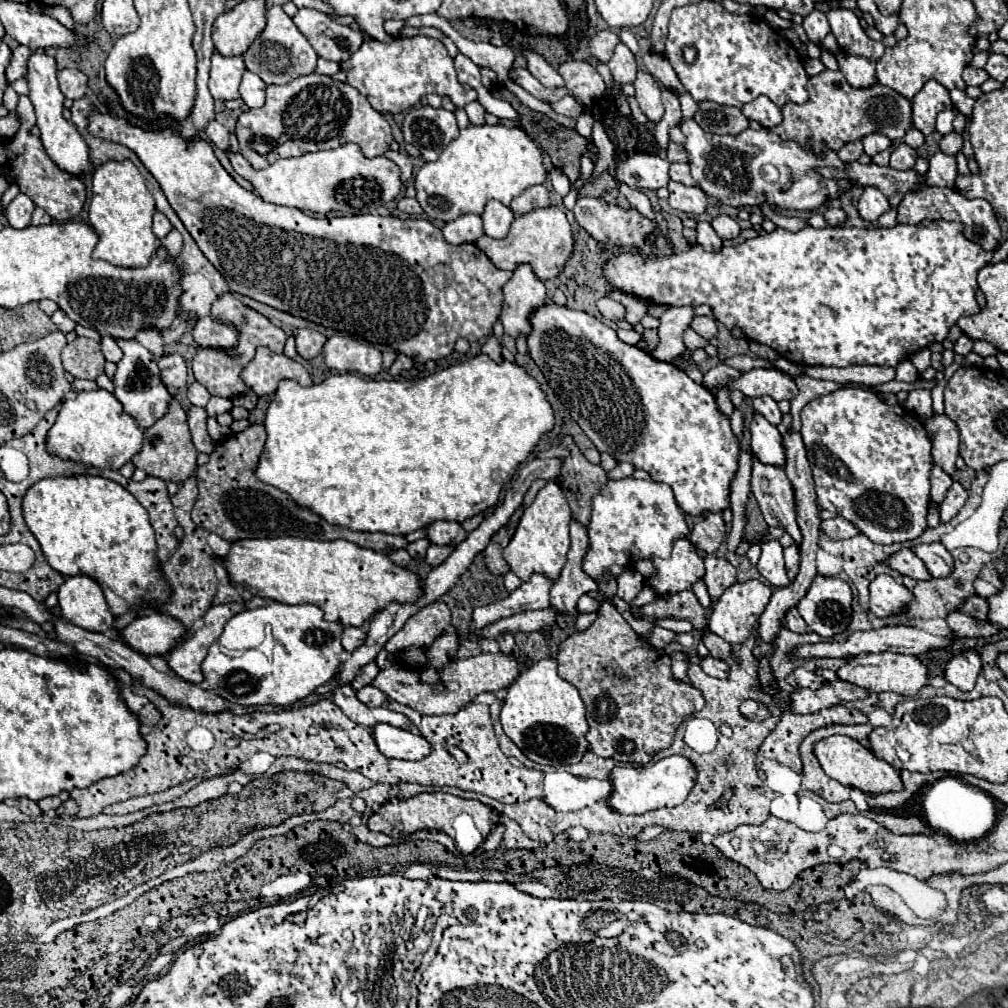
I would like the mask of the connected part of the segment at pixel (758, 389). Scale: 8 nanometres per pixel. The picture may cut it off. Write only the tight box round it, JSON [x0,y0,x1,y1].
[729,369,797,401]

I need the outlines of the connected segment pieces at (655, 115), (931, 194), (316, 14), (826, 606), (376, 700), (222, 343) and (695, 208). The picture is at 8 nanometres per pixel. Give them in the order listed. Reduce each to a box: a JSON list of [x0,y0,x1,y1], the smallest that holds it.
[[633,71,665,123],[897,185,1001,251],[293,9,363,63],[797,575,851,639],[357,685,387,707],[193,317,237,347],[669,181,709,215]]

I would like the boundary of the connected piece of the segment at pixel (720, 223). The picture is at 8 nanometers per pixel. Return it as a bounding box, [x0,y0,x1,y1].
[711,215,741,239]

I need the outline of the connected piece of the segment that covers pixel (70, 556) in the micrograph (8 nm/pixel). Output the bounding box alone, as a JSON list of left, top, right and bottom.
[23,475,169,617]

